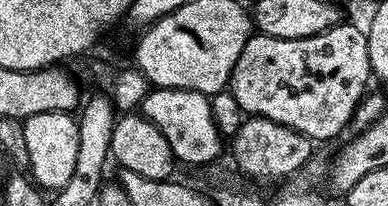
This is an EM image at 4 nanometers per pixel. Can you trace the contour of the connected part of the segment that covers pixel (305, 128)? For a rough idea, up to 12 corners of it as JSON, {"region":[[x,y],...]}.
{"region":[[253,34],[232,70],[245,116],[313,141],[352,121],[368,36]]}

